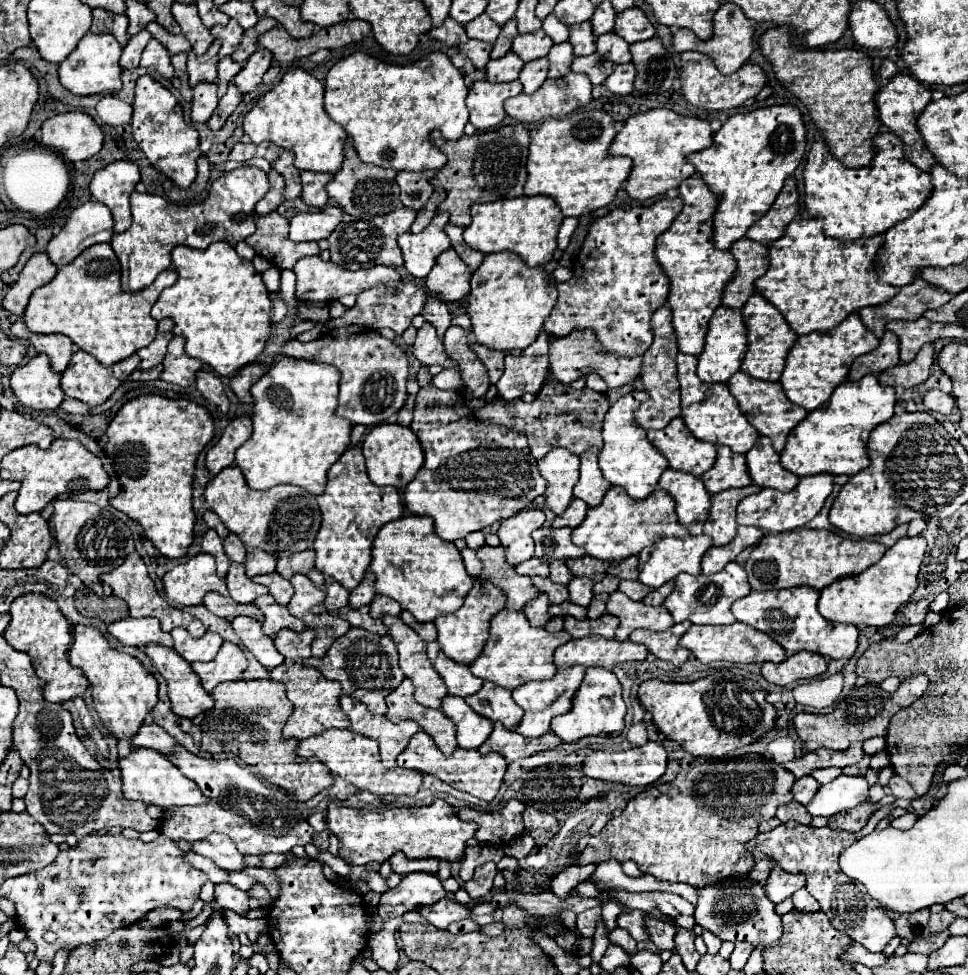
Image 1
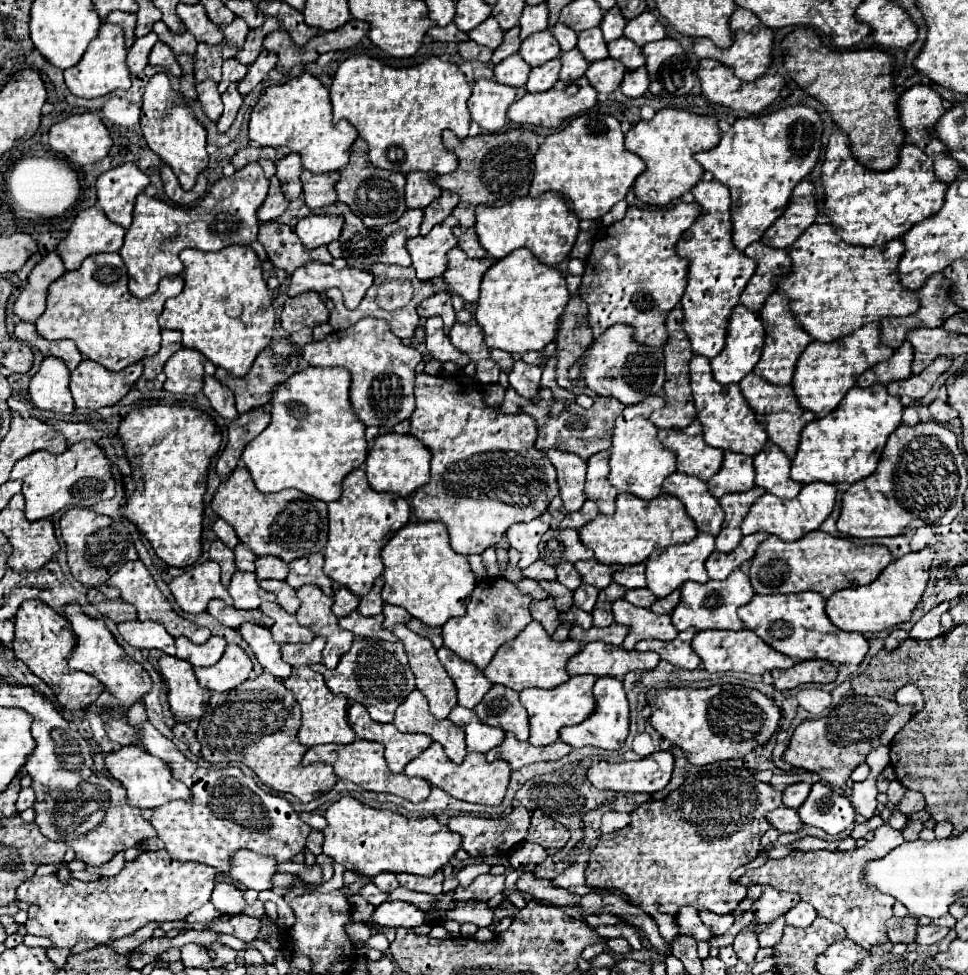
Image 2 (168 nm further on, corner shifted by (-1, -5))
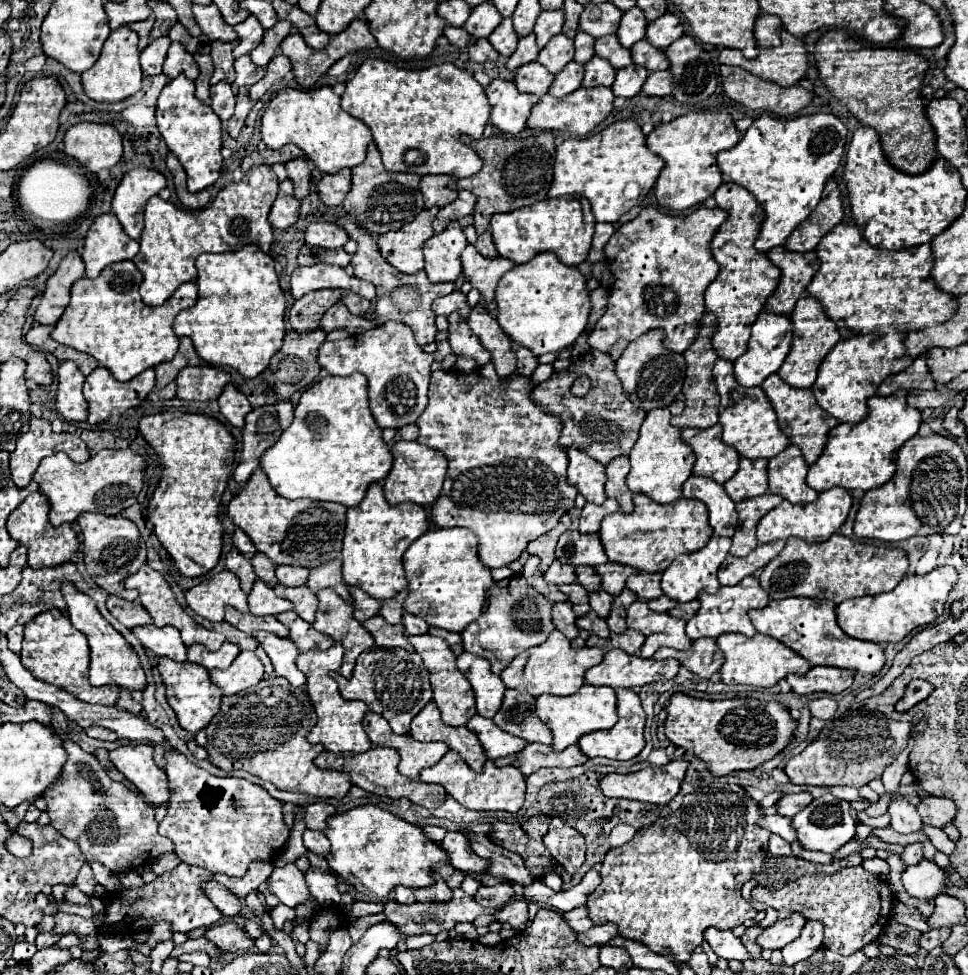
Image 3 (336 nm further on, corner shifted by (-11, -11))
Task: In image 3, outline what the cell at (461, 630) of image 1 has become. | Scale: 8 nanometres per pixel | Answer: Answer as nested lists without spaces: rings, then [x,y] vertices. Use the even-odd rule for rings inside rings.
[[[521,575],[497,581],[497,585],[491,589],[485,613],[461,633],[463,647],[473,655],[491,661],[491,671],[499,675],[521,651],[541,645],[549,637],[549,633],[555,629],[551,621],[551,607],[553,601],[535,591],[535,587],[531,587]]]

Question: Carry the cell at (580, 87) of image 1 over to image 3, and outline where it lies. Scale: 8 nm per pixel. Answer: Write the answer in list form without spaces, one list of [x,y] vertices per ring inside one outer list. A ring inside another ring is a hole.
[[[579,87],[571,95],[557,99],[551,95],[545,95],[539,99],[539,103],[533,107],[527,125],[531,129],[539,131],[571,131],[575,135],[587,135],[591,133],[611,111],[613,111],[613,91],[609,87]]]

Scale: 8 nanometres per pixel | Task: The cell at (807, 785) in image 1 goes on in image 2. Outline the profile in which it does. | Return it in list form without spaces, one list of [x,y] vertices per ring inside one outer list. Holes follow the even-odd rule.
[[[793,783],[793,785],[785,787],[783,805],[791,807],[791,809],[799,809],[801,801],[805,801],[805,797],[809,795],[809,789],[811,789],[809,783]]]

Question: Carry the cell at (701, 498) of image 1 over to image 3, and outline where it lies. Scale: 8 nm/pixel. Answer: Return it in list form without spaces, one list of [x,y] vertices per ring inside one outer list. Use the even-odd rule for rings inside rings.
[[[691,475],[683,485],[683,497],[699,499],[709,509],[709,523],[715,535],[733,537],[737,527],[737,511],[731,497],[725,493],[723,485],[707,477]]]

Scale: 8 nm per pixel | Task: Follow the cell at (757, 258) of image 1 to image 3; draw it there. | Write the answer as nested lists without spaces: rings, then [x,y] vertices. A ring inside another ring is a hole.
[[[775,247],[767,253],[767,257],[781,269],[781,281],[777,291],[769,297],[765,309],[771,313],[789,315],[807,291],[813,275],[819,271],[819,259],[815,251],[793,253],[787,247]]]

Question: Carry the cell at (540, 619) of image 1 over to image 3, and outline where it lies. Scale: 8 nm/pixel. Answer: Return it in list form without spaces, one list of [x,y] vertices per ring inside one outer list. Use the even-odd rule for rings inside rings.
[[[563,601],[563,603],[555,603],[553,605],[553,621],[555,627],[567,637],[567,639],[575,639],[579,635],[579,629],[575,625],[577,615],[573,613],[573,603],[571,601]]]

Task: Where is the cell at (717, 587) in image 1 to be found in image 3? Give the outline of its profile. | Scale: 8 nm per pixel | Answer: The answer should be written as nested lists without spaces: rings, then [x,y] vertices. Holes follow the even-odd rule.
[[[745,577],[741,583],[733,587],[721,587],[717,593],[701,593],[699,597],[701,609],[695,617],[687,621],[687,635],[695,641],[699,637],[713,637],[717,639],[723,633],[743,633],[747,637],[755,635],[755,627],[749,619],[749,609],[763,609],[769,603],[769,595],[761,589],[757,577]]]

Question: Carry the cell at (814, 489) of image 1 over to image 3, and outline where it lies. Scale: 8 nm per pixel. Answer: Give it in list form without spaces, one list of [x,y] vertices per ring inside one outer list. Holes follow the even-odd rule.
[[[833,487],[823,493],[819,493],[817,501],[793,505],[789,501],[783,501],[779,507],[771,509],[757,525],[757,541],[759,543],[771,543],[777,539],[789,539],[789,537],[801,537],[807,543],[821,543],[827,541],[833,533],[839,531],[839,527],[845,523],[849,511],[851,511],[853,499],[847,489]]]

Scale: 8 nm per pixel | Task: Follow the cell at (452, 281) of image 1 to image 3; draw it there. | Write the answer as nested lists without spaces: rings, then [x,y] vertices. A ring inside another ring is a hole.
[[[473,245],[465,247],[465,251],[461,253],[461,261],[463,261],[465,279],[483,293],[483,297],[487,301],[487,309],[493,311],[497,307],[497,303],[495,303],[497,283],[499,283],[501,275],[505,275],[509,269],[515,267],[515,263],[511,263],[509,259],[503,259],[503,257],[487,259]]]

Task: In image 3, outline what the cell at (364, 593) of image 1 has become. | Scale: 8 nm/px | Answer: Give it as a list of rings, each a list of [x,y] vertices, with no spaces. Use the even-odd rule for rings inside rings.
[[[401,591],[393,599],[387,599],[381,603],[381,615],[387,623],[401,623],[403,619],[403,601],[407,597],[407,591]]]

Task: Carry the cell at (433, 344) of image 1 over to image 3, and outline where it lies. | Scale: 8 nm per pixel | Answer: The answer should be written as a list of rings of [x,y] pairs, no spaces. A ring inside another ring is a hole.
[[[449,315],[449,343],[455,355],[473,357],[479,365],[485,365],[491,359],[491,353],[479,343],[477,335],[469,331],[469,325],[461,315]]]

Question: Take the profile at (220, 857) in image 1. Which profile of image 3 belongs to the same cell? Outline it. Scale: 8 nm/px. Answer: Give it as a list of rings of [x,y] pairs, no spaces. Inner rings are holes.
[[[295,863],[275,869],[267,881],[269,881],[271,893],[277,895],[279,901],[287,907],[299,907],[313,899],[309,893],[309,887],[305,883],[305,875],[297,869]]]

